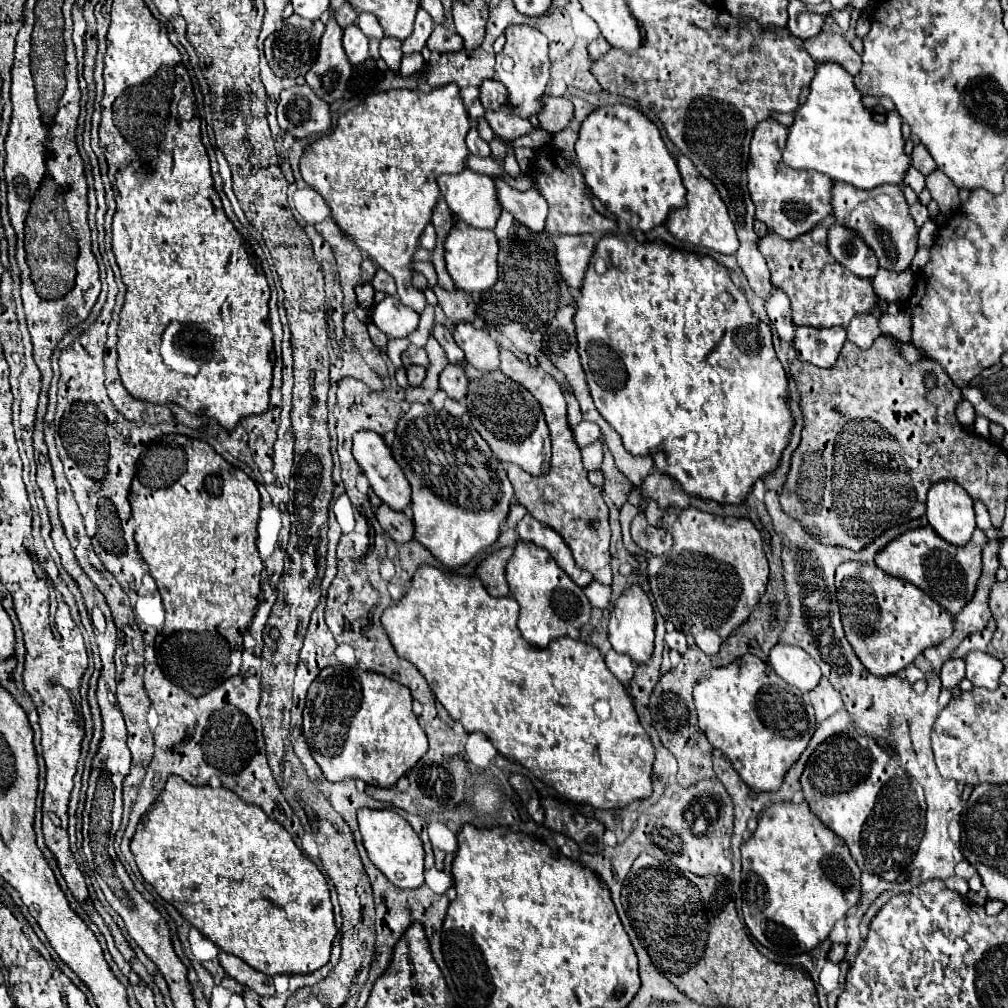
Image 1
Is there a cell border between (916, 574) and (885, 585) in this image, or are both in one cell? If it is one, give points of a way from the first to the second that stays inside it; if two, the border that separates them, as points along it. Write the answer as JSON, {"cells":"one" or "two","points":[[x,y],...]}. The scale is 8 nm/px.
{"cells":"two","points":[[875,564],[889,576],[906,580],[908,583],[913,584],[913,586],[920,588],[936,603],[943,606],[947,612],[954,615]]}

